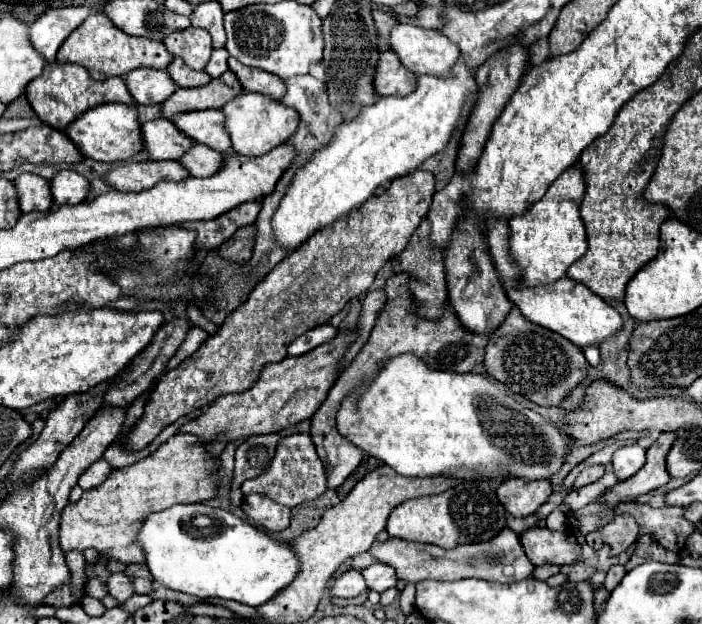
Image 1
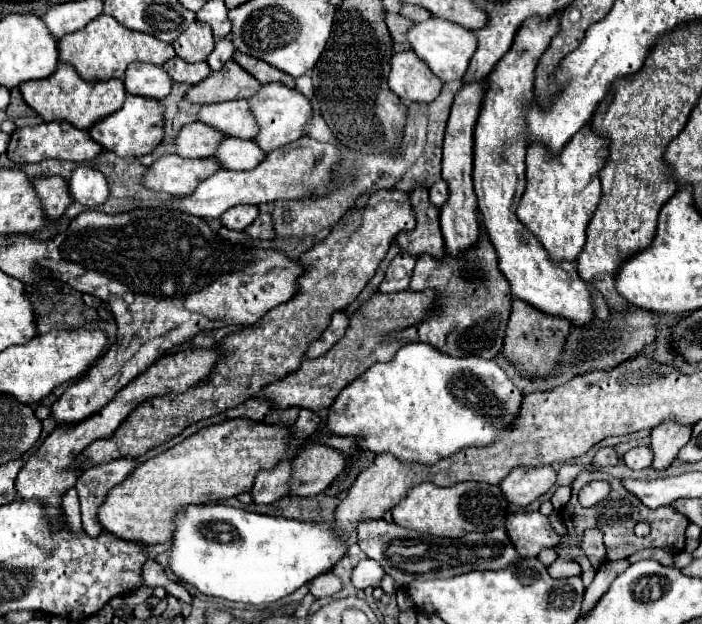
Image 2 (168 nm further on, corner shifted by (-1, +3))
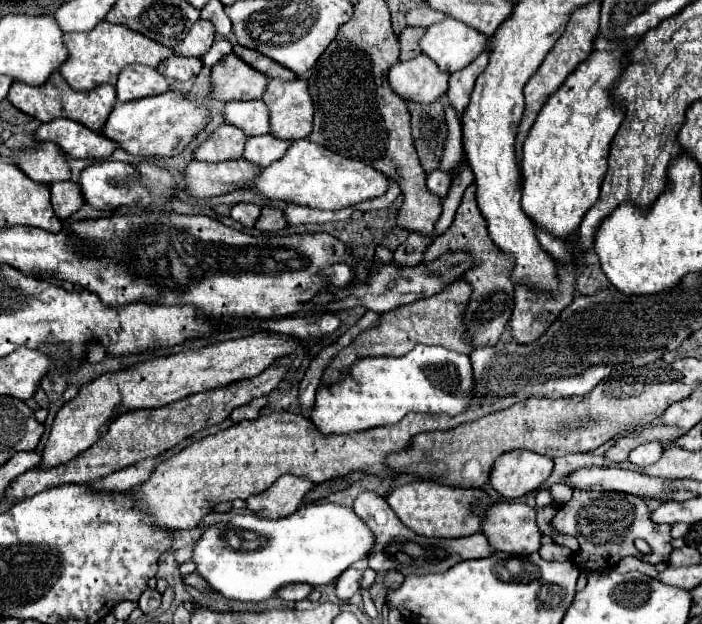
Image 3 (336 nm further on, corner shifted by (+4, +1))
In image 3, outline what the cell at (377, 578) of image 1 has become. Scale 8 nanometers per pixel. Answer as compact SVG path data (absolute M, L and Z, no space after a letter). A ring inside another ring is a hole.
M346 569L338 579L336 579L336 597L340 601L348 601L356 591L360 591L360 579L362 579L362 573L356 571L356 569Z

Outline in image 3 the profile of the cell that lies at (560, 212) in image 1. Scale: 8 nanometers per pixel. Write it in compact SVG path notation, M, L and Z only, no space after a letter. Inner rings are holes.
M596 35L594 51L544 103L526 137L522 157L522 209L554 237L566 237L576 231L600 195L608 165L608 145L624 119L624 109L612 105L608 93L612 93L612 81L620 77L620 57L632 45L636 45L636 39L612 49L604 37Z

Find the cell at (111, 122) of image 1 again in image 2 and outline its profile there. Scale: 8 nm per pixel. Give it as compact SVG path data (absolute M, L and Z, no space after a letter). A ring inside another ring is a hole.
M127 95L125 105L119 111L103 117L87 131L91 139L97 141L105 151L113 151L119 157L137 157L151 153L163 139L163 105L155 99Z

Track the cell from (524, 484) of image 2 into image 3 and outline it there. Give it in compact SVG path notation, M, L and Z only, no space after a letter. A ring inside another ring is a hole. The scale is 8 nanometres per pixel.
M514 449L496 461L490 473L490 485L504 499L518 499L536 491L548 479L552 467L554 461L550 457L540 457L538 453L528 453L526 449Z

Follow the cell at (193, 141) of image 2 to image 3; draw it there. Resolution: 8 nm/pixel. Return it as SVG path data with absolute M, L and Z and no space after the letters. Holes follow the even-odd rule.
M222 125L220 129L214 131L214 135L204 141L196 153L196 161L210 161L210 163L220 163L220 161L232 161L240 159L244 153L244 141L248 137L242 133L242 129L236 129L234 125Z

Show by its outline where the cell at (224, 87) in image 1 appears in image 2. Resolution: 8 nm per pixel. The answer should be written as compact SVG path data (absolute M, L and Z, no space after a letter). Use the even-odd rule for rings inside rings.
M235 61L225 63L221 71L211 73L207 79L201 83L193 85L183 99L191 103L223 103L223 101L233 101L233 99L245 99L251 97L259 91L261 83L253 79L245 69L241 69Z

